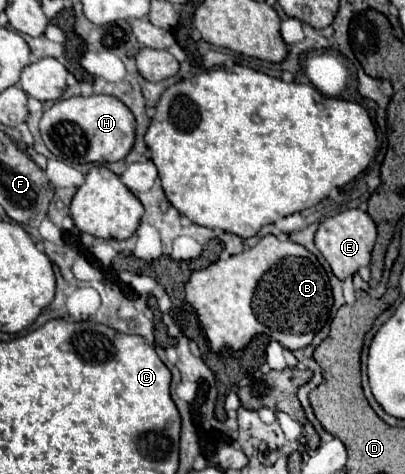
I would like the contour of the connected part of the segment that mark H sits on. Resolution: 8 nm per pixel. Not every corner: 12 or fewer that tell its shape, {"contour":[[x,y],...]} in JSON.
{"contour":[[115,96],[57,100],[39,122],[71,164],[119,162],[135,116]]}

